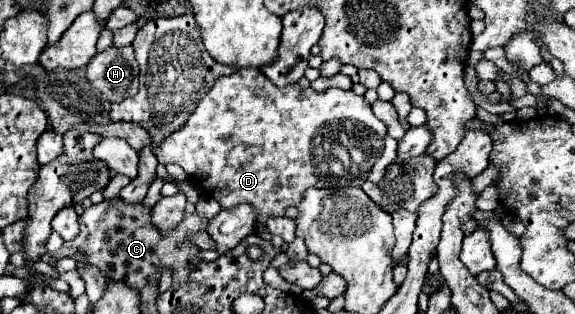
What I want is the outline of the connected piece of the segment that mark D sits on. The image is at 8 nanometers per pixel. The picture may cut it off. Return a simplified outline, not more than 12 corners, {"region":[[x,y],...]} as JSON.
{"region":[[218,77],[152,145],[258,227],[378,183],[396,139],[354,91]]}

